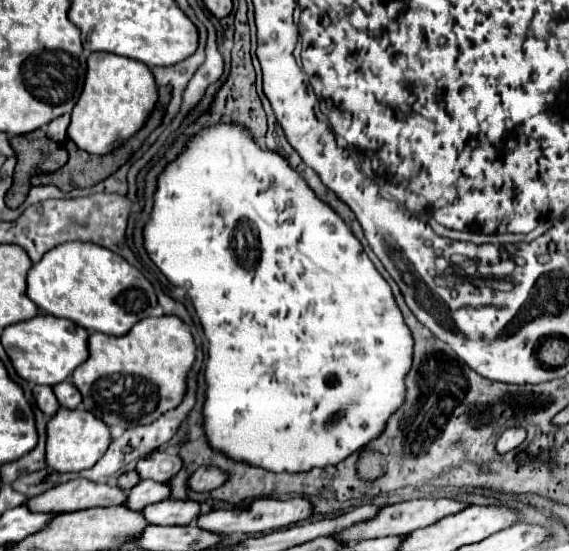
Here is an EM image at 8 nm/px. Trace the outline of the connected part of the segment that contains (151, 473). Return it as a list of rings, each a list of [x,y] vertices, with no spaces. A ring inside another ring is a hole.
[[[153,451],[151,455],[143,457],[137,463],[137,471],[141,479],[153,479],[153,481],[169,481],[179,473],[183,467],[183,459],[177,451]]]

